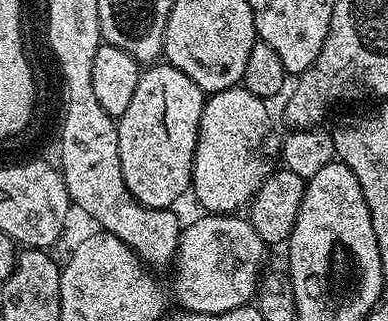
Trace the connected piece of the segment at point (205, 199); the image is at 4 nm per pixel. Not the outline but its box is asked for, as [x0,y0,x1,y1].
[191,90,281,214]

